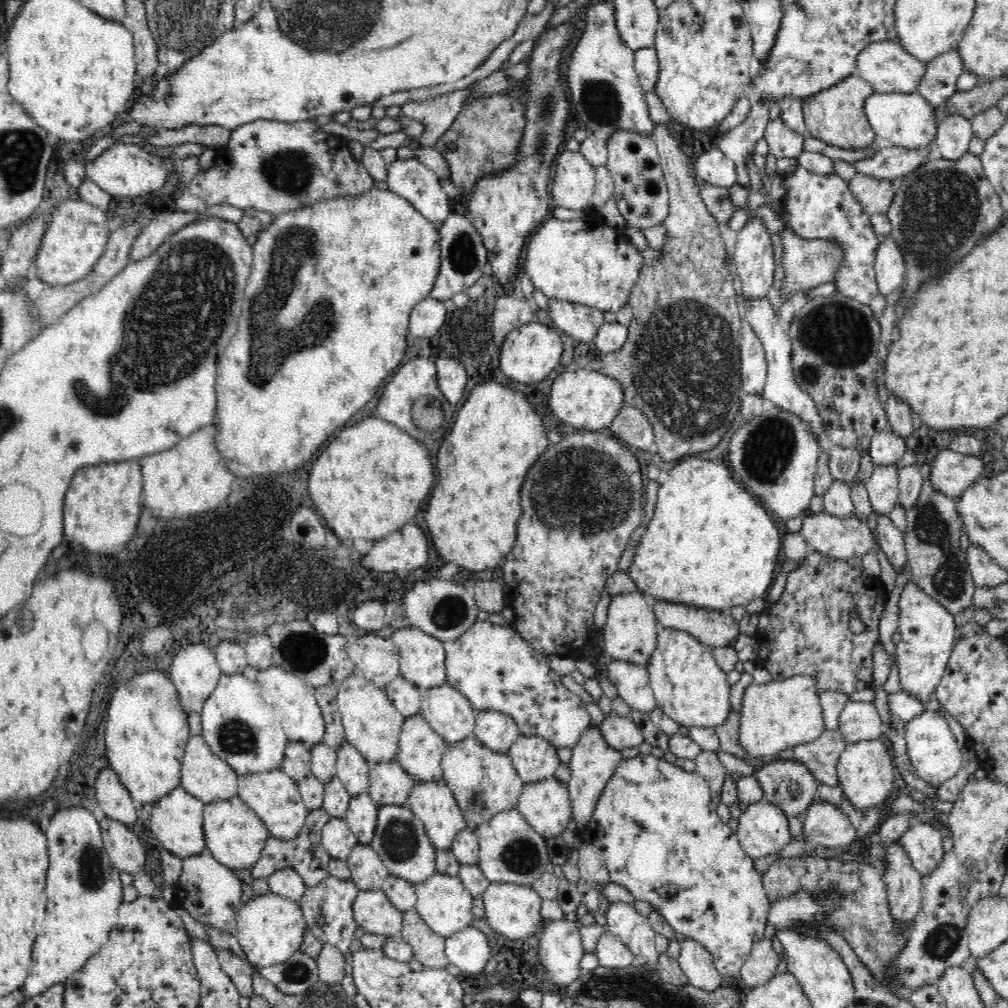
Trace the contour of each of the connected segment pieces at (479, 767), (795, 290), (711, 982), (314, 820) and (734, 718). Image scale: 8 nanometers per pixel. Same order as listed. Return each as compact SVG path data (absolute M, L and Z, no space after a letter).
M474 735L467 736L460 742L450 743L443 754L441 767L443 779L450 787L467 822L480 825L490 821L496 814L517 808L524 784L510 757L507 753L497 753L484 746Z
M785 228L780 235L782 243L781 267L784 270L780 289L782 297L792 297L794 294L802 294L806 297L808 290L834 280L834 274L838 272L838 268L842 266L842 260L844 260L842 245L838 245L834 241L826 241L826 239L804 239L788 228Z
M685 938L681 947L679 966L692 986L712 992L725 984L710 952L700 942Z
M322 806L318 810L308 812L304 827L296 838L282 841L270 837L258 858L258 863L252 868L252 877L268 879L274 872L291 868L302 876L306 887L314 887L322 883L329 877L328 864L332 860L321 844L323 827L330 821L330 818Z
M731 710L726 722L723 722L715 728L720 741L720 749L736 755L736 757L740 757L740 759L744 759L746 763L754 765L756 770L758 770L766 761L769 761L773 757L753 758L753 756L749 756L749 754L743 750L741 742L739 741L739 724L739 713Z

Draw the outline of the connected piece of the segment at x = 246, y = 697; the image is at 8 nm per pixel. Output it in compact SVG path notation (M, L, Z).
M222 674L214 692L206 698L201 710L201 735L212 752L226 761L238 776L266 772L281 768L285 746L288 741L285 729L285 718L290 714L290 722L304 722L304 696L292 696L294 690L286 690L286 684L268 684L266 696L261 692L258 683L241 674Z

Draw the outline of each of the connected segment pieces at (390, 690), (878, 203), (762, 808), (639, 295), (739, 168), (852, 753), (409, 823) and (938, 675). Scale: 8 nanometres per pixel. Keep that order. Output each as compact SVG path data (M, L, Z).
M402 675L392 679L383 689L404 718L420 713L421 690Z
M856 172L849 187L866 214L871 215L887 212L894 198L896 184L896 180L878 180Z
M765 800L750 805L738 820L739 844L752 860L778 854L794 840L785 813Z
M656 123L652 134L668 185L669 213L662 222L666 227L666 244L660 248L660 256L646 261L640 268L638 282L629 294L627 303L633 308L633 319L627 328L625 346L620 351L601 352L597 356L597 361L603 365L598 372L616 379L624 389L626 405L636 407L650 421L663 463L688 454L698 456L700 452L714 448L741 410L742 393L738 348L742 311L737 300L736 278L716 219L702 201L694 162L680 149L679 138L673 131L666 123Z
M756 102L756 104L751 104L746 120L740 126L724 133L718 142L719 149L735 162L736 183L749 190L751 189L746 158L755 154L754 146L764 137L769 122L767 103Z
M885 738L851 743L842 751L836 764L838 784L843 795L859 810L882 806L898 792L894 787L894 767L893 754Z
M379 806L377 818L378 826L370 846L383 860L389 875L416 886L437 874L435 861L437 850L427 836L424 824L414 815L410 807Z
M908 580L900 592L899 608L897 631L901 634L901 641L895 644L899 684L904 692L926 702L934 695L938 682L946 672L959 630L954 623L954 615L912 580Z

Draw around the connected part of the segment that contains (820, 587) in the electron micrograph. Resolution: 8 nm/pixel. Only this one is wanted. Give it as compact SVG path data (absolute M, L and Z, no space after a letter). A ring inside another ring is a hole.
M810 552L804 560L787 575L786 586L774 607L760 614L761 627L753 636L760 646L759 663L767 668L774 680L782 680L797 674L816 679L817 693L837 690L852 694L872 688L872 650L880 643L878 622L888 596L880 576L868 575L862 566L850 567L843 559L833 560L818 552ZM857 612L866 623L866 630L854 634L849 629L849 620Z

